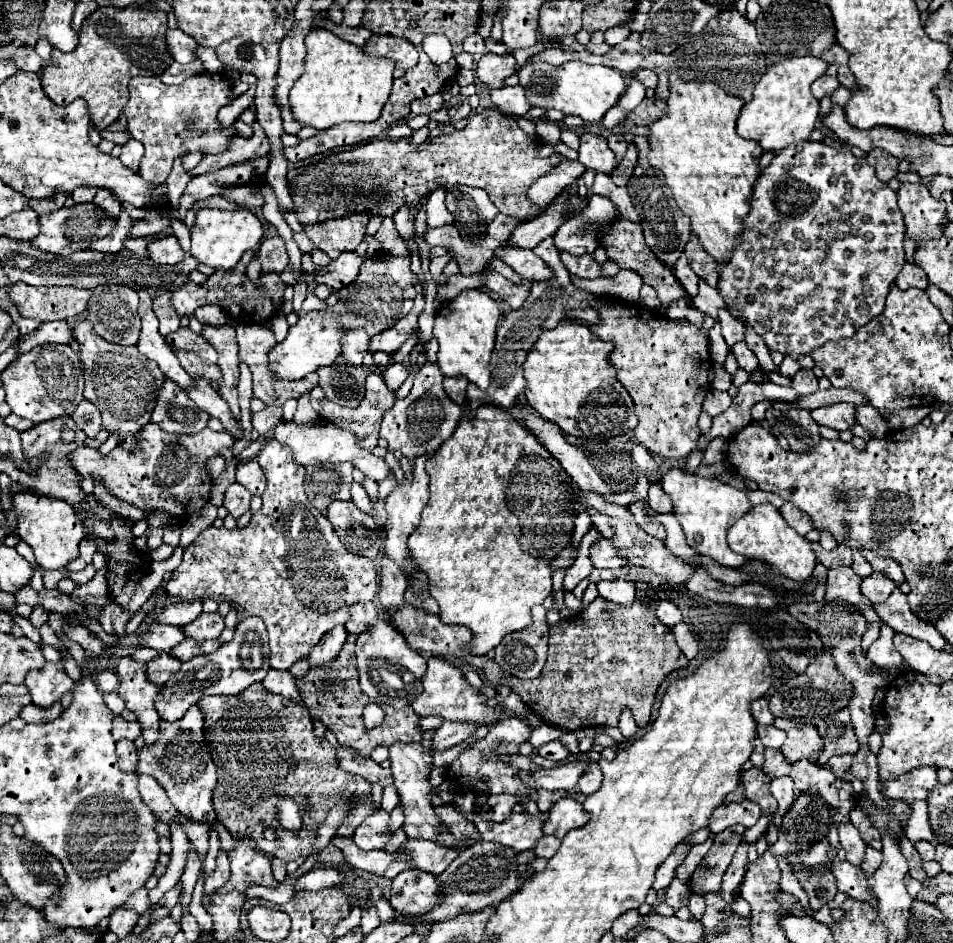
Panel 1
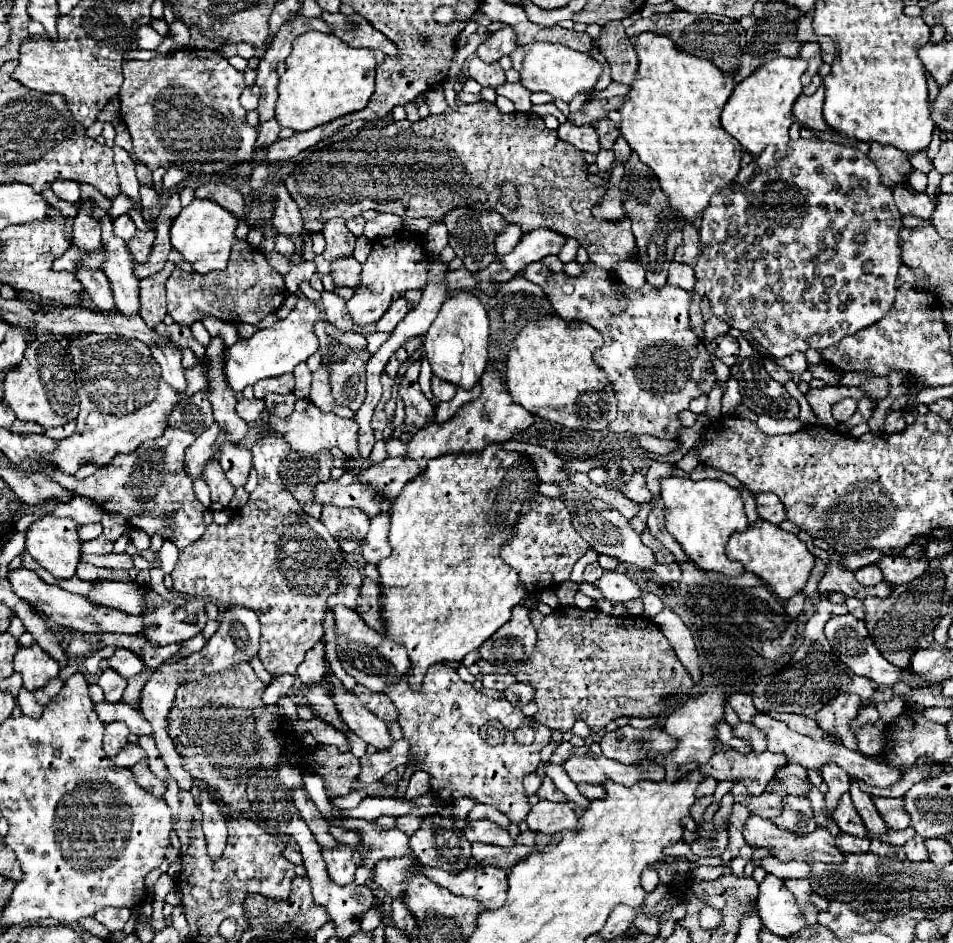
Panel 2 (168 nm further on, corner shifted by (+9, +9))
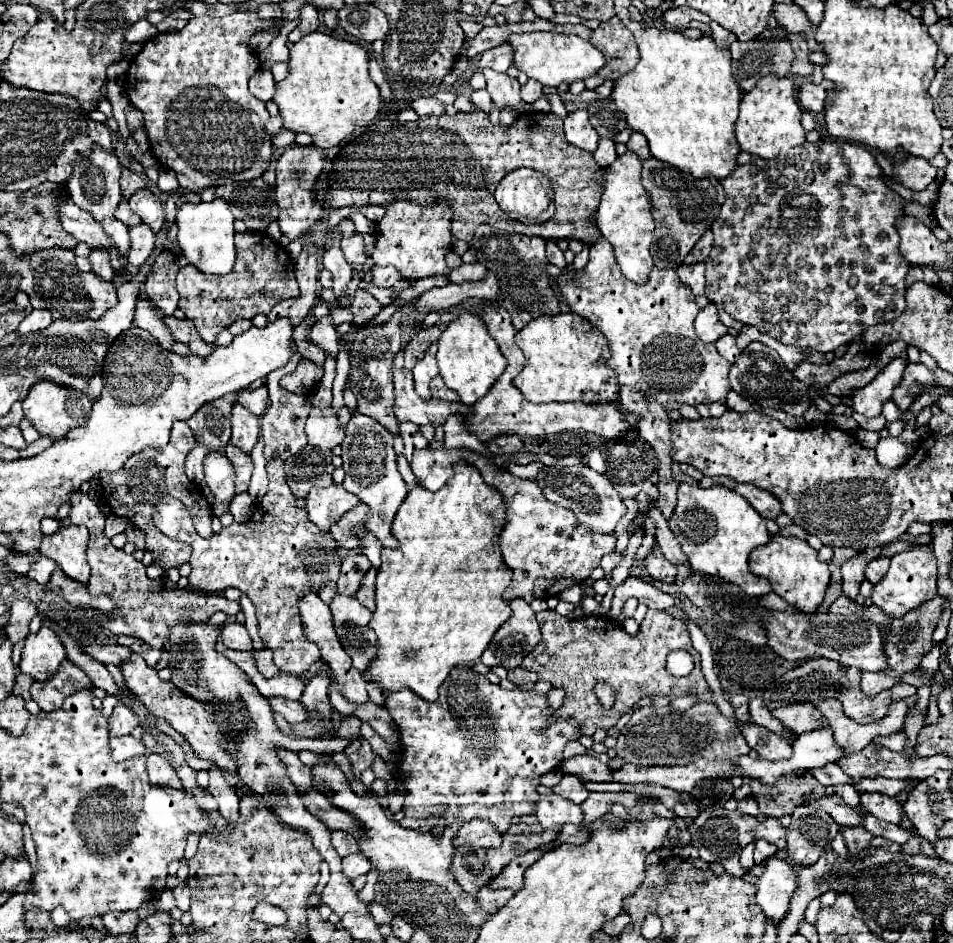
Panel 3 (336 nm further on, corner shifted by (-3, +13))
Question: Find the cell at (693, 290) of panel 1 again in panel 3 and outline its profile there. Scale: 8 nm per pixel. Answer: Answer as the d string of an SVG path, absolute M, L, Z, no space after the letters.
M693 263L693 265L681 265L677 269L679 279L691 287L691 291L695 295L703 295L705 293L705 263Z

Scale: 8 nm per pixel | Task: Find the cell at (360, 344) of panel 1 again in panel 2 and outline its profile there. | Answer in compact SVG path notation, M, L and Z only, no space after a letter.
M323 291L321 293L321 307L325 311L325 319L335 325L339 331L351 331L353 319L345 307L345 299L339 297L337 293Z

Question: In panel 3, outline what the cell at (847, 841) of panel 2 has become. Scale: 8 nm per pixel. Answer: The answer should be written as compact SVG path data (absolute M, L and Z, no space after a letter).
M843 827L843 837L845 837L849 853L853 855L865 849L873 839L873 835L869 835L869 831L865 831L863 827Z

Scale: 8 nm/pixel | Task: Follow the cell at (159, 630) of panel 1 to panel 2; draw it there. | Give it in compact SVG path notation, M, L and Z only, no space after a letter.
M17 569L9 575L11 589L25 601L29 601L37 611L43 613L43 617L51 623L57 623L61 627L69 627L75 631L83 633L127 633L127 635L137 635L143 629L143 621L137 615L127 615L109 607L97 607L89 603L85 597L69 593L57 585L47 585L37 577L37 573L31 573L27 569Z

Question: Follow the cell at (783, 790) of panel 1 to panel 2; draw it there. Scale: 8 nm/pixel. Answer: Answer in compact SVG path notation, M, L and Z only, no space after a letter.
M787 797L783 799L783 813L773 821L783 831L793 831L797 835L807 835L817 829L813 809L809 799Z

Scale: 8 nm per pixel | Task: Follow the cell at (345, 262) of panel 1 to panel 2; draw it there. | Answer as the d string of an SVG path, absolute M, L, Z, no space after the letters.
M353 257L349 259L337 259L331 263L331 277L335 279L335 285L349 285L359 287L361 285L361 263L357 263Z

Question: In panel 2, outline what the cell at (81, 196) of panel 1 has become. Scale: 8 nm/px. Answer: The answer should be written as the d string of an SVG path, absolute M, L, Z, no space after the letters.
M55 181L55 183L51 183L51 191L67 203L75 203L81 197L79 183L73 183L73 181Z

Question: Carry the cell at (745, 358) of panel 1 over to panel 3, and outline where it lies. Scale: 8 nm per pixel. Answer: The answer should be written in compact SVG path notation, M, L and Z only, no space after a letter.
M731 333L723 335L723 337L715 343L715 347L717 347L717 351L721 353L721 357L725 357L725 359L731 361L731 363L741 355L741 349L739 349L737 343L735 343L735 335L731 335Z

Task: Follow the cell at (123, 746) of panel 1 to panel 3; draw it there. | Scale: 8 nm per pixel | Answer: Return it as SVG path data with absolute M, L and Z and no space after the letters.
M127 705L115 707L113 715L109 717L109 733L111 733L111 737L129 735L137 725L139 725L139 719L137 719L137 715L131 713L131 709Z

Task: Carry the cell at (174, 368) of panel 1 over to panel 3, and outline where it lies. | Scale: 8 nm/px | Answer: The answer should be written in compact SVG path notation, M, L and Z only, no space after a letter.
M95 147L95 151L91 153L91 159L87 163L77 163L75 171L71 175L71 179L67 181L67 189L71 199L75 201L75 205L79 205L81 209L89 211L93 215L93 219L103 227L103 231L109 235L109 239L113 241L121 263L127 267L127 251L129 251L129 227L125 223L121 223L119 219L115 219L115 209L121 203L121 191L119 191L119 177L121 177L121 163L117 159L115 153L103 151L101 147Z

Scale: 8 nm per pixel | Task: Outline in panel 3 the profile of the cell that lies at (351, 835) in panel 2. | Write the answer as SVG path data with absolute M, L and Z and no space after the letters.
M333 831L333 847L337 849L339 857L359 851L359 843L351 835L347 835L345 831Z

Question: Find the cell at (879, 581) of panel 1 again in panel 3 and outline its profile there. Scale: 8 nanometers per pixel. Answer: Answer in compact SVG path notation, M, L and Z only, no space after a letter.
M877 557L877 559L869 561L869 565L865 569L865 577L875 585L887 573L887 567L889 567L889 559L887 557Z

